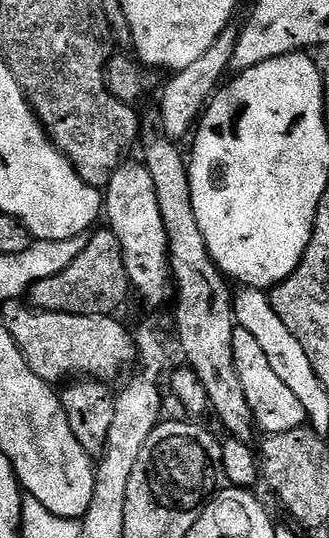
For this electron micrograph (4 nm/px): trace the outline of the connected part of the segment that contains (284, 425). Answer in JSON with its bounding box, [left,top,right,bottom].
[233,327,308,434]

